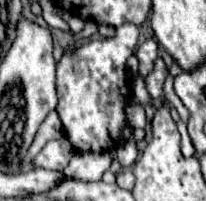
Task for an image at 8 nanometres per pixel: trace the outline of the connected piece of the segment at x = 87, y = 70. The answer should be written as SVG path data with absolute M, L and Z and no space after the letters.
M130 22L118 26L116 36L106 40L90 40L76 48L72 54L64 54L56 68L58 106L66 138L78 152L100 152L114 148L120 142L120 132L126 126L124 106L130 98L126 60L134 52L138 42L138 28Z

